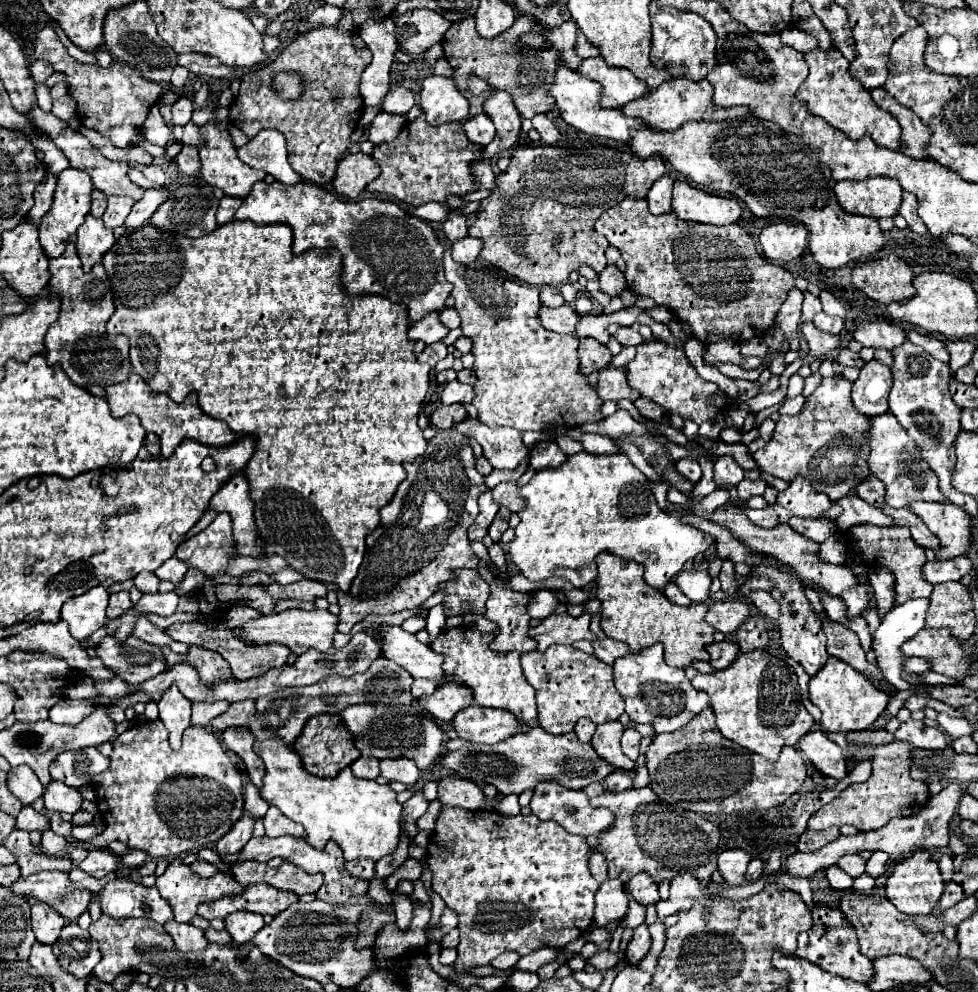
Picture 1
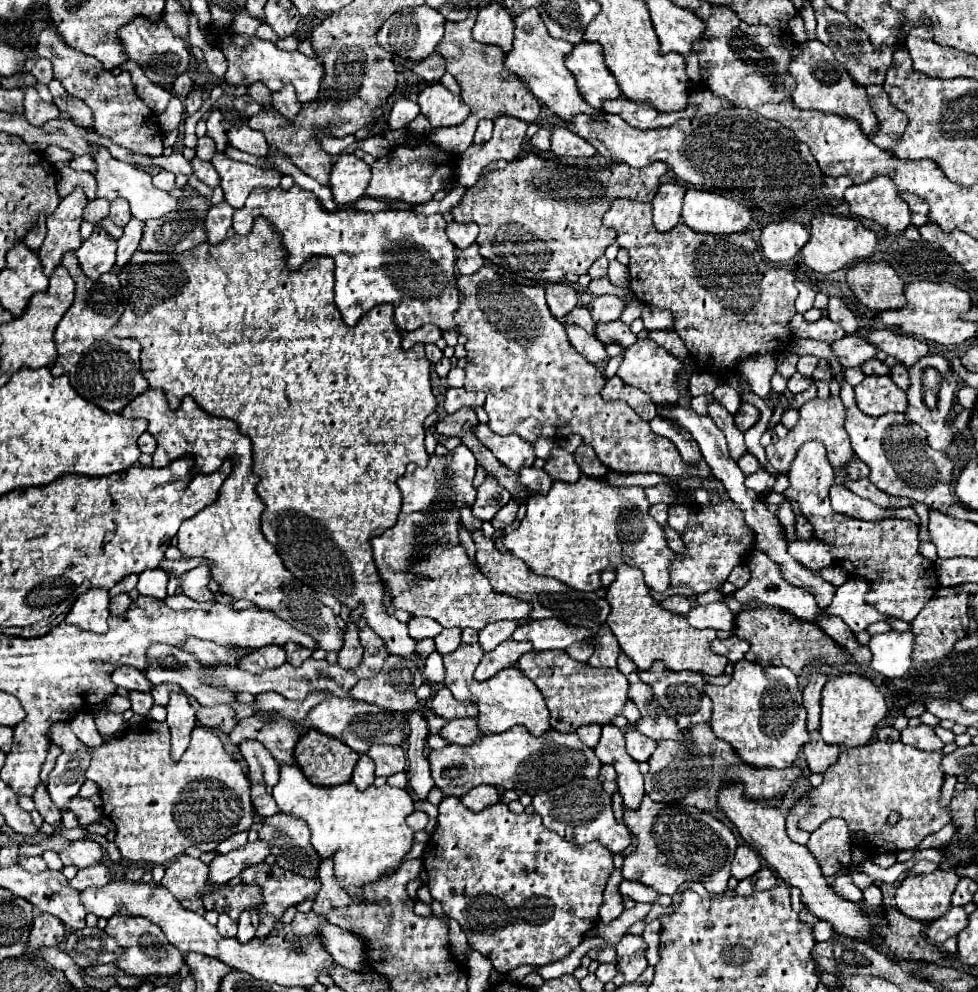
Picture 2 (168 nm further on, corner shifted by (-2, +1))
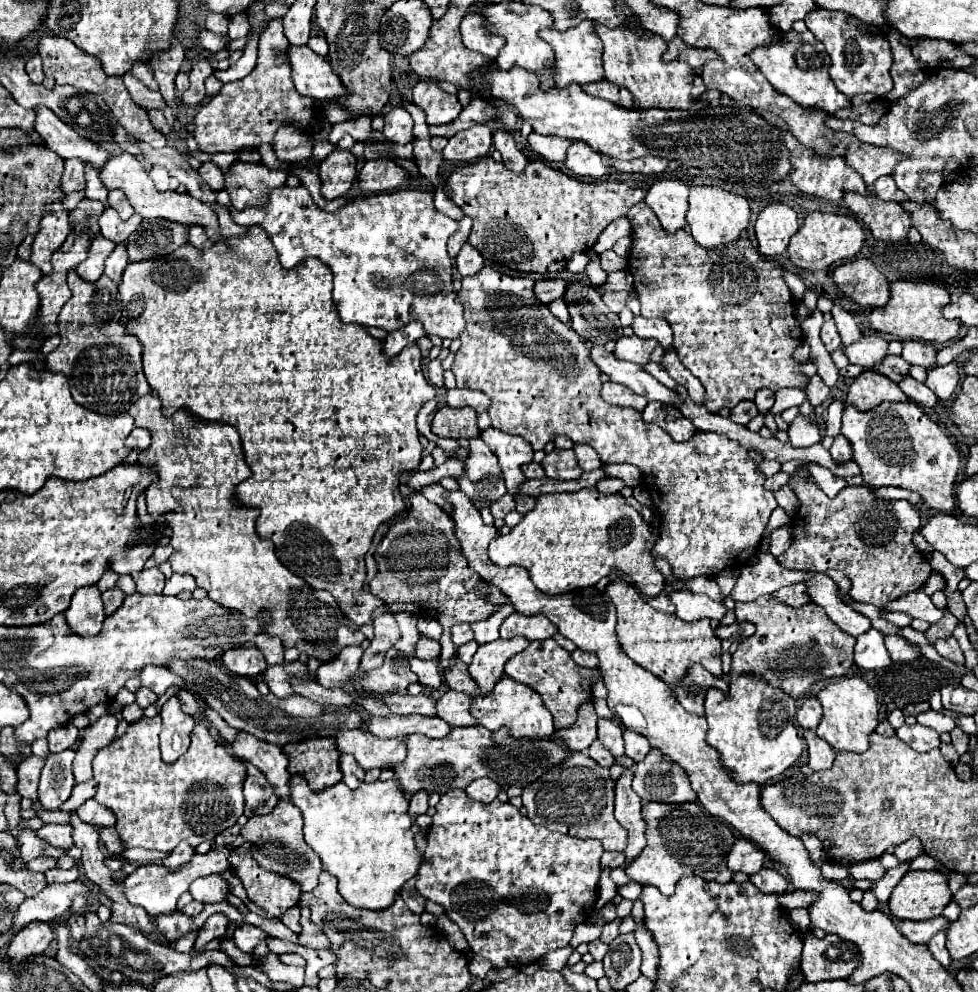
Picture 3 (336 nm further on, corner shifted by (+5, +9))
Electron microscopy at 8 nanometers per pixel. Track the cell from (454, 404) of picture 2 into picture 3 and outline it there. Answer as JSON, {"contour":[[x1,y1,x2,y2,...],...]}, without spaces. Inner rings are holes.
{"contour":[[446,389,446,405,450,407,472,407,476,413,482,413,488,409,490,399,482,391,474,389]]}

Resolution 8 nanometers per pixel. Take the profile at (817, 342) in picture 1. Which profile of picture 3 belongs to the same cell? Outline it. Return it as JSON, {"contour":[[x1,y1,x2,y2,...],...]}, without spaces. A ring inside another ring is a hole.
{"contour":[[862,335,858,343,850,343,850,347,842,347,850,363,860,365,864,369,872,369,886,355,886,349,888,349,888,341,878,335]]}

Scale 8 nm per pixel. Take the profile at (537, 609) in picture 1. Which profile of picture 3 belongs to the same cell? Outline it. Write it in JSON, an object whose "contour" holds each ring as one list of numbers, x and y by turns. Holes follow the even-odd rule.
{"contour":[[414,493,410,497,410,513,404,521,390,527,390,531,384,535,384,539,376,547,376,563,378,563,378,575,372,579,370,593,378,599,382,599,390,611,408,611,412,615,426,615,434,617,442,625,442,637,440,637,441,655,439,667,445,671,454,664,456,647,450,639,450,629,456,623,476,623,484,617,492,615,500,605,490,603,486,595,480,593,480,577,468,567,466,559,462,557,460,543,454,535,454,523,452,519,434,503,430,503,422,493]]}

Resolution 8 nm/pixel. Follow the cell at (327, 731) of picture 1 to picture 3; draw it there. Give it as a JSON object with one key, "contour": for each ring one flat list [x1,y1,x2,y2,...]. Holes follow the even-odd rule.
{"contour":[[312,737,282,747,290,759,288,771,302,775,312,791,322,791,342,779,340,751,334,737]]}

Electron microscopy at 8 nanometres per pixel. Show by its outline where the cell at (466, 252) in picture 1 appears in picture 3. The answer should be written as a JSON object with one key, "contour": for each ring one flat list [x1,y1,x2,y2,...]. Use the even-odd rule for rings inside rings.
{"contour":[[464,243,464,247,460,249,458,257,456,257,456,269,462,277,468,277,468,275,476,275,484,265,484,259,482,255,470,247,470,243]]}

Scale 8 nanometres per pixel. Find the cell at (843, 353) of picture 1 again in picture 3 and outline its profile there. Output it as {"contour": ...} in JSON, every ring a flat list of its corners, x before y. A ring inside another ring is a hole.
{"contour":[[886,355,886,359,882,359,882,363,878,363,878,373,890,377,892,381,900,381,904,375,908,375,908,367,910,363,906,363,900,355]]}

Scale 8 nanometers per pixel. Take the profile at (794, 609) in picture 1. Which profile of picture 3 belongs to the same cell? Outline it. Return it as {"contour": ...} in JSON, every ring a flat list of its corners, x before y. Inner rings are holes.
{"contour":[[816,695,804,699,800,709,798,709,798,713,796,713,798,725,802,729,816,729,818,723,820,723,820,717,822,717,822,707,820,707]]}

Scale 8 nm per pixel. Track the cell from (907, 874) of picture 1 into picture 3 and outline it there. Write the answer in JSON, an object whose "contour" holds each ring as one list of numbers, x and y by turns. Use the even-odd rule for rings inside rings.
{"contour":[[908,871,902,881,894,887,888,909,896,919,910,919,910,921,924,921,942,915,942,909,952,901,948,889,948,877,942,871]]}

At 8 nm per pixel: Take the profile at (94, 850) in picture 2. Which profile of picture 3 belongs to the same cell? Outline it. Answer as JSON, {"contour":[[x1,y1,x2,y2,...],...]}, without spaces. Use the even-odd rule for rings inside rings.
{"contour":[[58,823,58,825,44,825,42,829,36,831,38,837,42,837,44,841,48,841,52,847,68,851,74,841,72,841,72,827,66,823]]}

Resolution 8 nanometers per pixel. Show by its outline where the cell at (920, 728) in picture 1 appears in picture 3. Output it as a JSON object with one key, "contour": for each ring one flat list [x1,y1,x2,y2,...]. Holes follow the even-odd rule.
{"contour":[[920,723,916,725,902,725,900,729,896,729,896,735,908,743,914,751,930,751,934,747,940,747,940,739,936,731,930,731,928,727,922,727]]}

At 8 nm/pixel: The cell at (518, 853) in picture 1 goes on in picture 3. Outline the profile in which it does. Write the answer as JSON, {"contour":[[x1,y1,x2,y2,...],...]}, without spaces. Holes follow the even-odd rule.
{"contour":[[448,791,446,795,440,797,440,803,436,805,436,813,432,815,432,825,426,833,426,853,424,853,424,861,418,869,418,881,416,881,416,889,418,893,428,899,434,901,438,905,444,907,446,915,462,929,472,953,488,959,496,969,502,967,522,967,528,963,534,963,538,959,542,959,546,953,566,947,572,939,572,931,578,923,588,921,590,917,590,905,594,909,596,899,598,899,598,877,600,877,600,857,604,853,602,843,598,843,596,839,574,839,570,835,558,835,548,831,542,825,534,825,526,815,520,813,520,809,516,809,510,803,502,803,500,799,494,799,492,803,480,803,480,801,472,801,468,799,468,795,464,791]]}

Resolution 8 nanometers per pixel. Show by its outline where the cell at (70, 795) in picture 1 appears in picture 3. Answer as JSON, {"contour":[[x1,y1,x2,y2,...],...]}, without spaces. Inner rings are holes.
{"contour":[[94,799,84,801,84,803,76,809,76,813,78,813,78,817,80,817,82,821,86,821,86,823,90,823,90,825,94,825,94,827,110,827,110,825,116,823,112,811,108,811,106,807,102,807,100,803,96,803]]}

